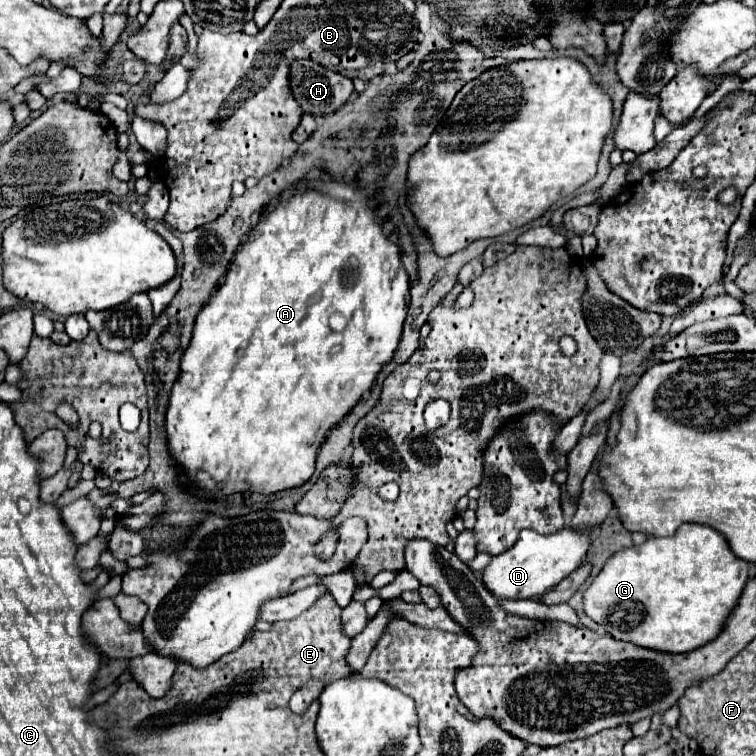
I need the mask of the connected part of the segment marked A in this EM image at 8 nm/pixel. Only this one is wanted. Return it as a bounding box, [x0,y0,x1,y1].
[165,180,409,498]

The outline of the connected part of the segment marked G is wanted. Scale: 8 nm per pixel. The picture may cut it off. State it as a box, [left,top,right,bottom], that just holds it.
[583,524,749,654]

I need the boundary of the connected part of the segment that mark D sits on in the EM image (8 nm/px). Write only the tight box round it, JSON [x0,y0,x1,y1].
[479,526,591,600]

